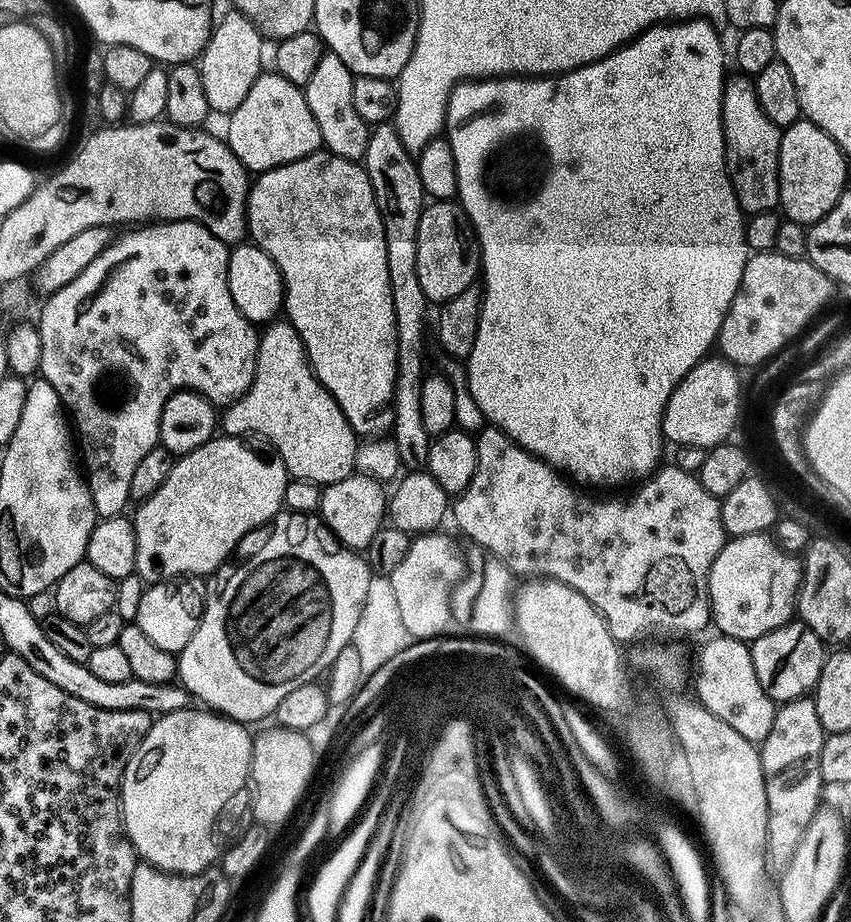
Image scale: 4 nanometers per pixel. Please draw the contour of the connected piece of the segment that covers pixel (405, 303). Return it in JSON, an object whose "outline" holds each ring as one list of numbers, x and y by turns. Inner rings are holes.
{"outline":[[393,123,375,125,369,133,367,150,362,161,371,180,378,202,378,210,383,222,383,233,386,234,387,277,390,278,391,298,394,301,396,326,396,378,393,396,393,426,390,436,396,447,401,465,407,471,417,471,422,460,427,459,431,437,422,424,421,382,426,374,424,369,424,324,430,302,422,293,421,283,417,276,417,232,421,210,426,203,426,193,421,186,415,159,398,135]]}

